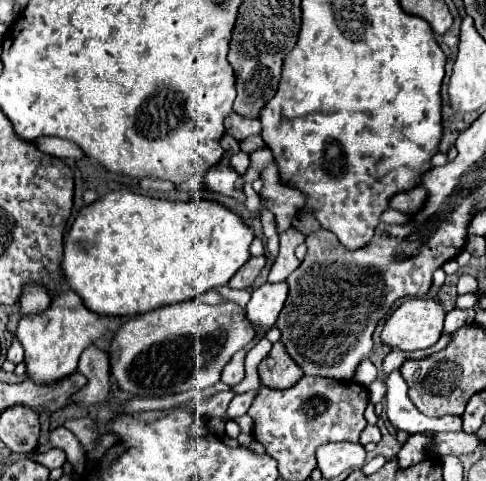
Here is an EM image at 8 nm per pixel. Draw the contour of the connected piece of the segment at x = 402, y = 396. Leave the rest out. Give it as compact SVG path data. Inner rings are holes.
M394 369L388 377L386 377L386 387L388 387L388 395L386 395L386 417L388 421L400 429L406 431L410 435L416 433L440 433L440 431L460 431L462 419L460 417L426 417L422 415L414 403L408 399L408 385L404 383L402 375L398 369Z

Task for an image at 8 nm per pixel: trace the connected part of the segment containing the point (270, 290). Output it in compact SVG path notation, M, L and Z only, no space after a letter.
M264 283L252 291L252 299L246 307L248 319L258 325L274 325L278 313L284 307L284 299L288 295L286 283Z

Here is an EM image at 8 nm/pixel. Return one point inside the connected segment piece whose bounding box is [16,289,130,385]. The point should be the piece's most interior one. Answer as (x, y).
(52, 341)

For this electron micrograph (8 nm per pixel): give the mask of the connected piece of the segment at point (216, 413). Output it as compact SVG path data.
M224 391L224 393L218 393L218 395L212 395L210 401L206 401L206 413L208 417L224 417L228 407L228 401L234 397L232 391Z

